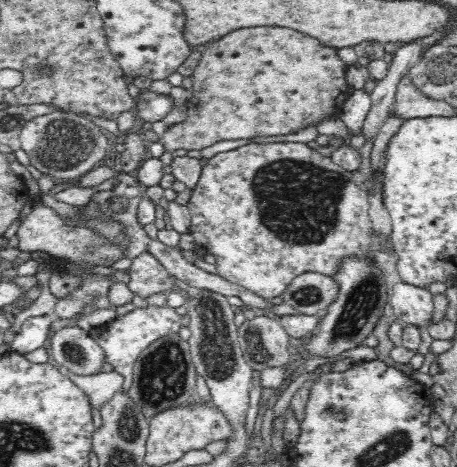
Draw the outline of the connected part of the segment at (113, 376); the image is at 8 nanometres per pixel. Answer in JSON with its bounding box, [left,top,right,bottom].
[60,367,124,410]

